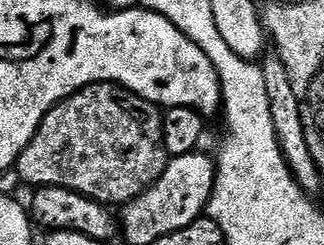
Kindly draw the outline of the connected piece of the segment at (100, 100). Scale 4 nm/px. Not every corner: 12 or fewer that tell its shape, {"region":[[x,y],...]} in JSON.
{"region":[[120,83],[57,103],[16,161],[33,189],[130,203],[171,158]]}

